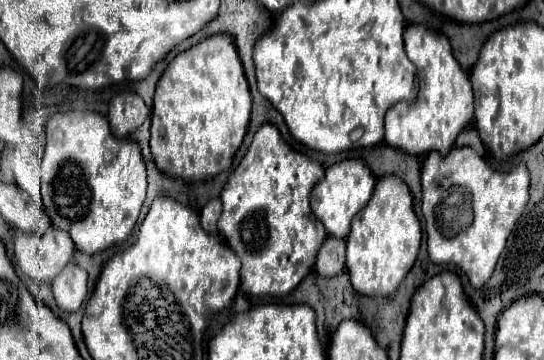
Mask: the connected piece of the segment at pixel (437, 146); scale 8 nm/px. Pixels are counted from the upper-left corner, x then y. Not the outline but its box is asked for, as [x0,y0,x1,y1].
[385,25,475,155]

